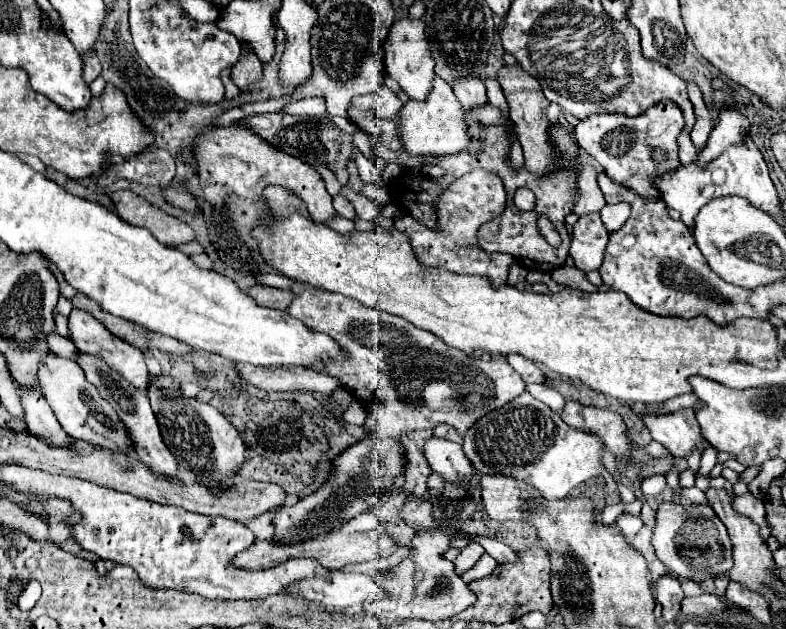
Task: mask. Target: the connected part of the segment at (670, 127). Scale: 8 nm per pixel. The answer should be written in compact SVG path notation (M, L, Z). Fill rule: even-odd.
M658 102L654 104L652 108L648 108L644 114L636 116L636 118L630 118L630 116L624 116L624 114L592 114L584 120L578 122L578 126L574 128L574 140L580 148L584 148L590 156L594 156L602 166L604 166L604 172L620 186L626 186L630 190L634 190L636 194L640 194L644 200L648 202L654 202L654 200L660 200L660 190L656 188L656 178L676 170L680 166L680 158L678 158L678 136L680 132L686 128L686 118L684 118L684 112L674 104L674 102ZM660 146L668 152L668 160L662 162L662 164L654 164L650 154L652 150Z

